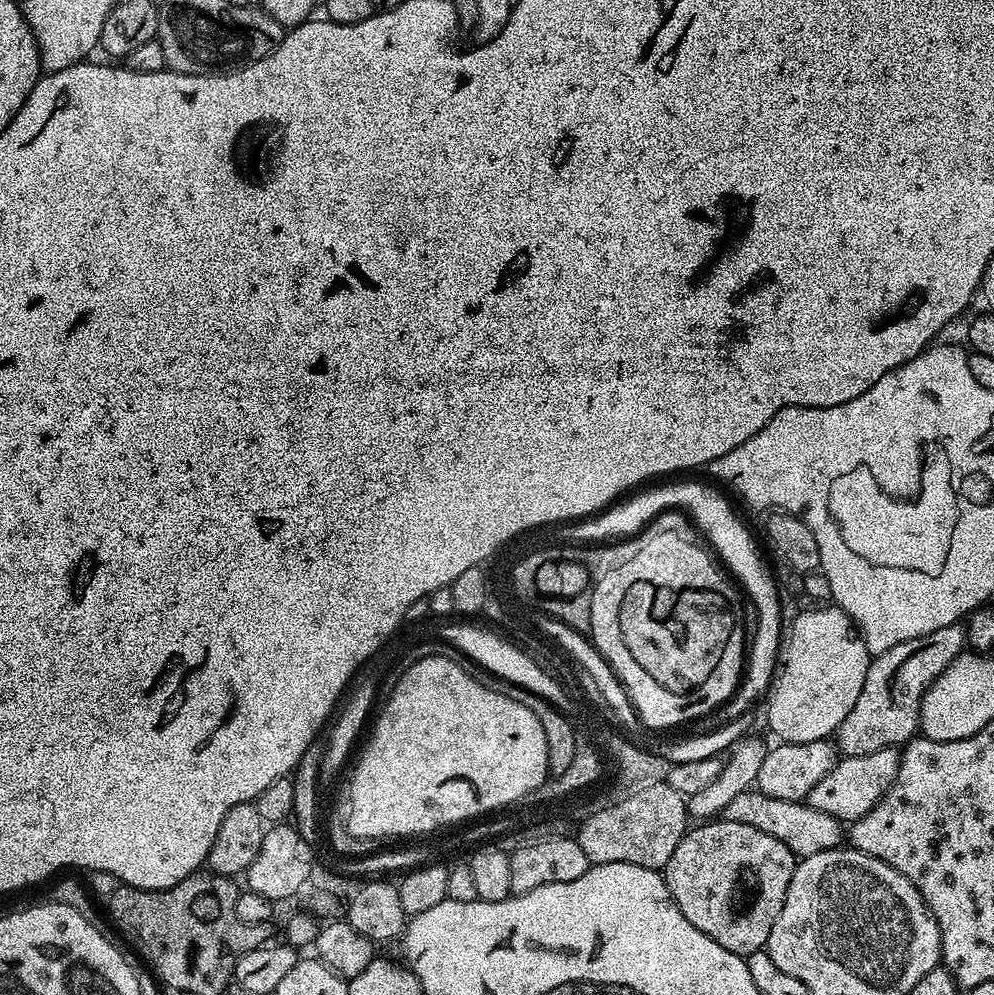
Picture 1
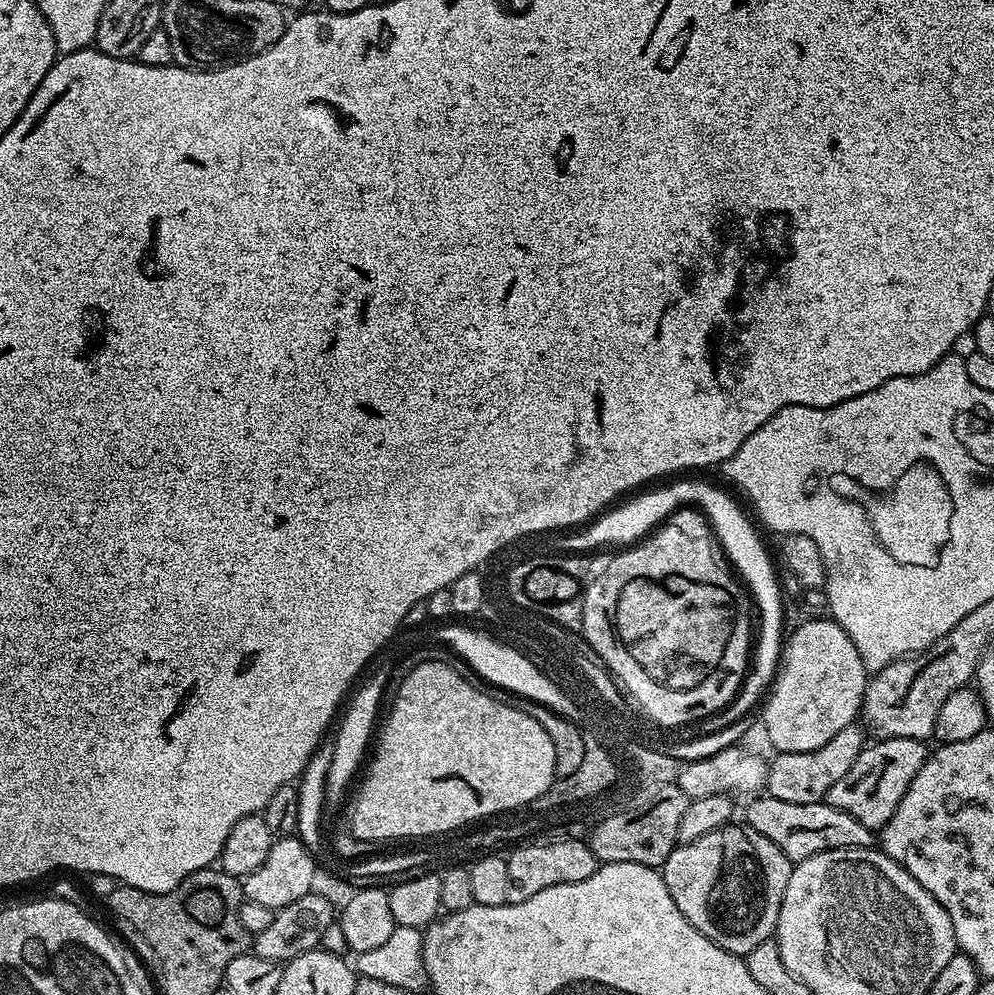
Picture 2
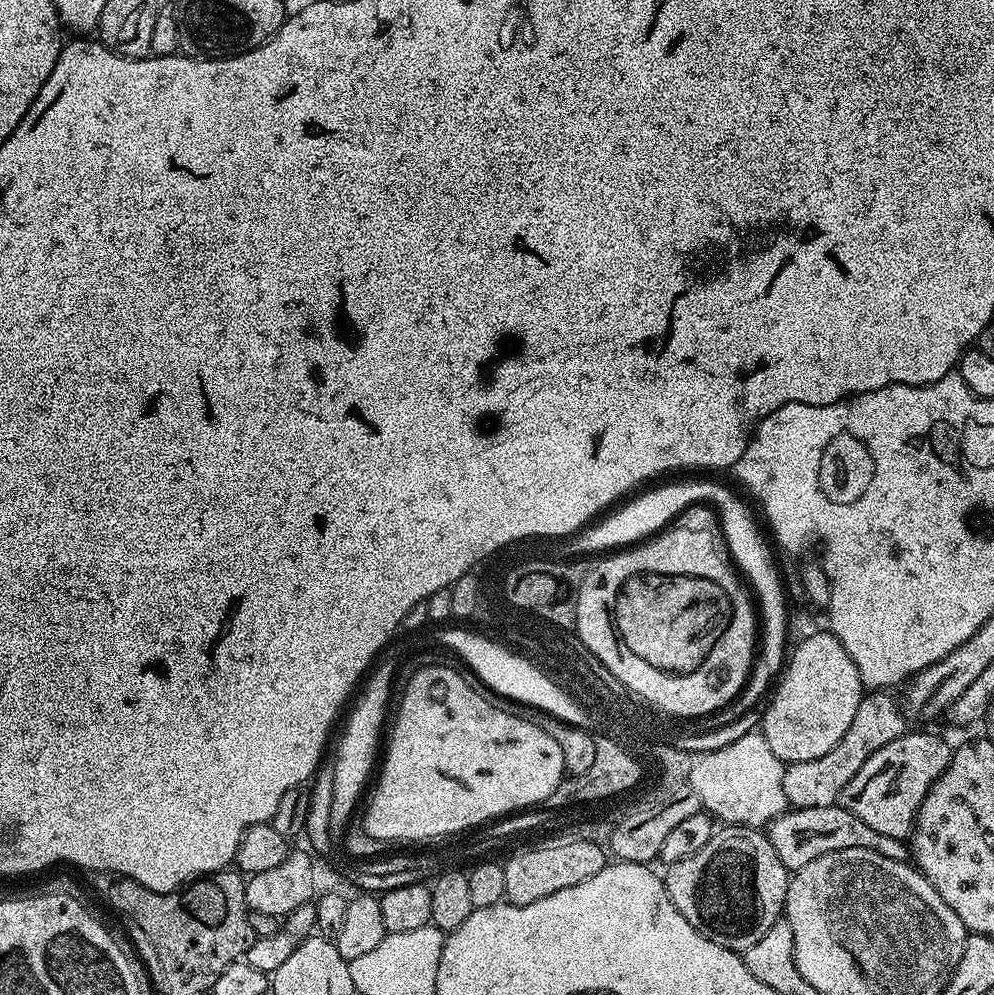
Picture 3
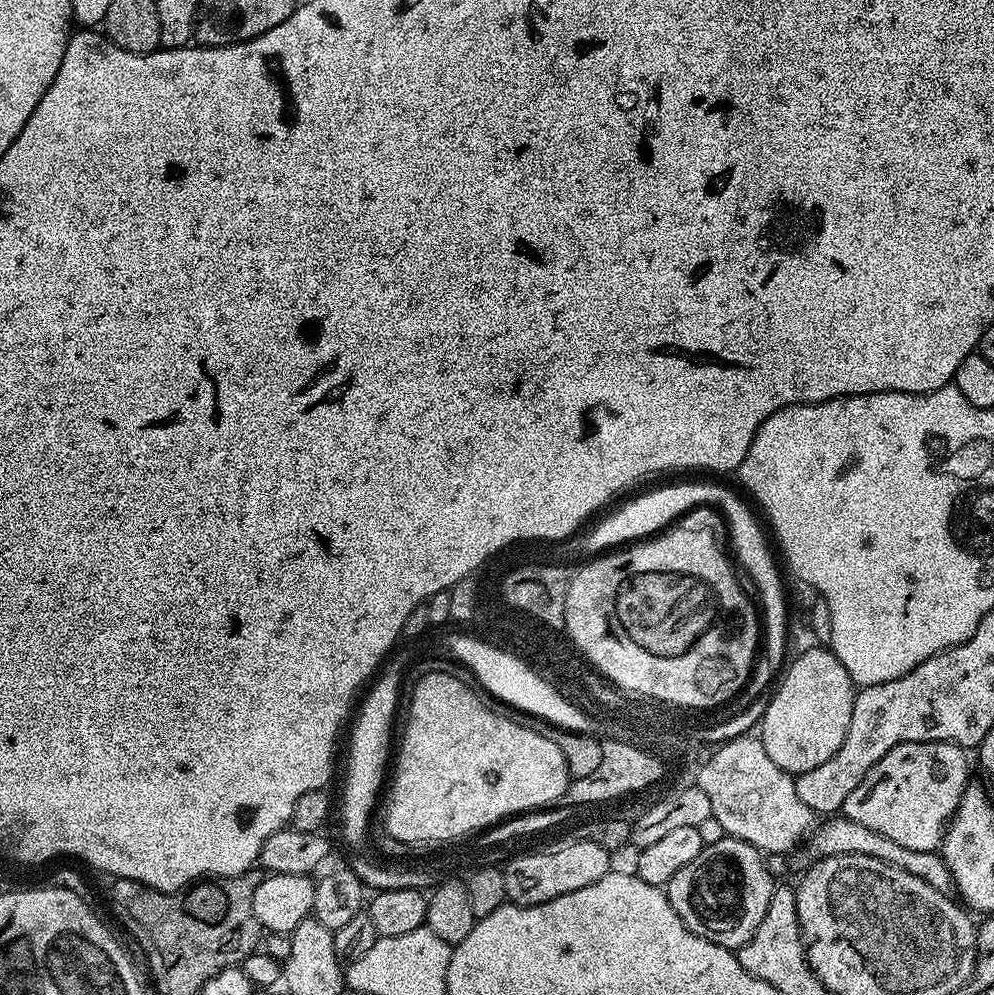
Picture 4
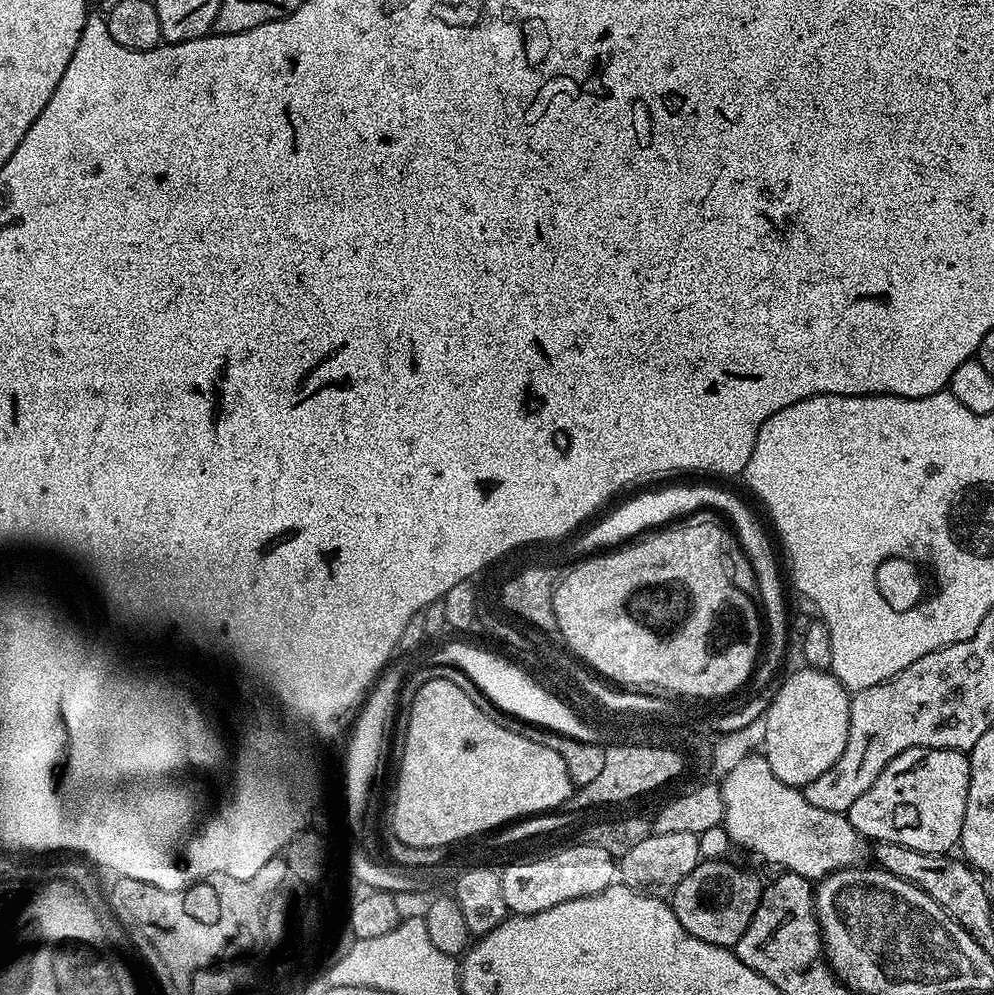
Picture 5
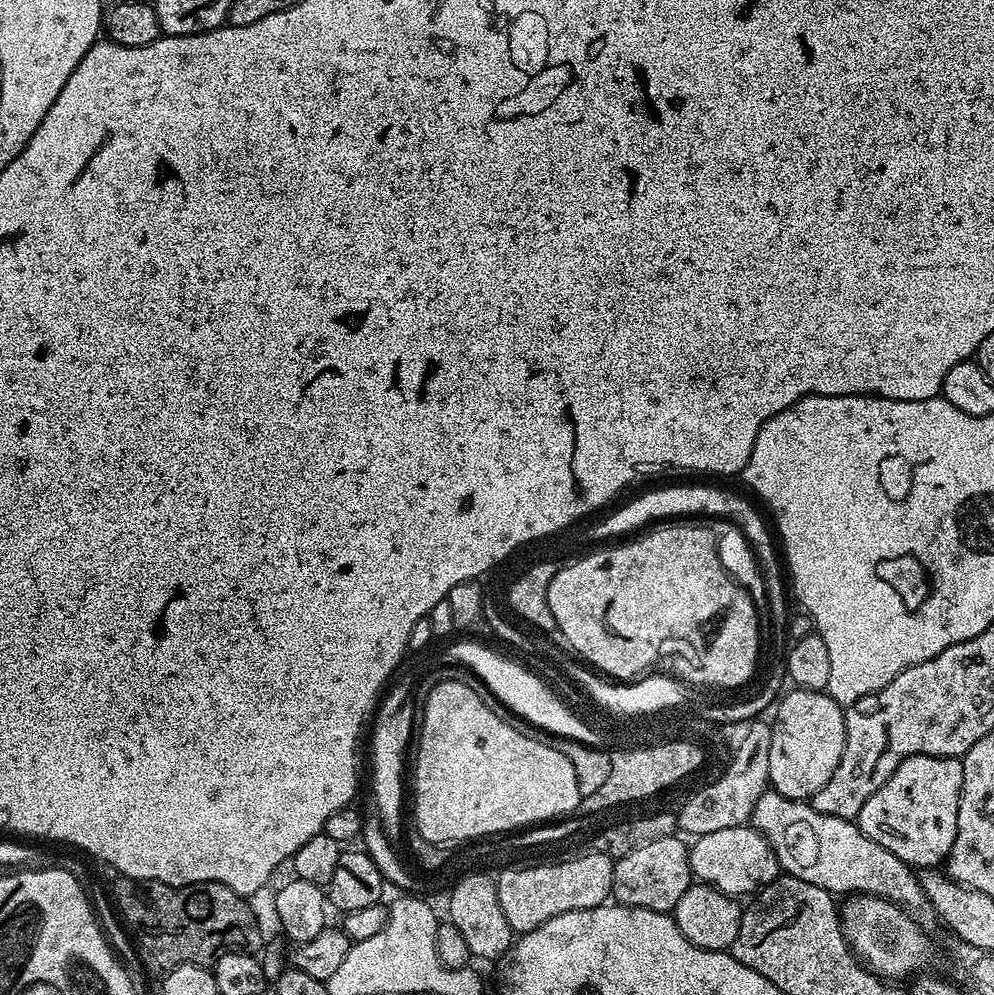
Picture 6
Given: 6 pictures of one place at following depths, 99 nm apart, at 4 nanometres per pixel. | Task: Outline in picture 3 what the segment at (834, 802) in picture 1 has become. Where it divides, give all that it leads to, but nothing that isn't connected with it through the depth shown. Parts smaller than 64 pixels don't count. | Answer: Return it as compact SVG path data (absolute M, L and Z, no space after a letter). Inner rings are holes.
M905 731L904 735L894 738L886 746L879 748L866 762L862 762L862 770L846 782L839 798L841 808L850 810L854 818L862 818L870 830L878 830L878 834L890 834L890 838L904 840L911 837L912 826L916 823L916 815L930 790L934 781L948 769L948 764L952 761L953 745L948 745L940 736L935 736L932 732L912 732Z

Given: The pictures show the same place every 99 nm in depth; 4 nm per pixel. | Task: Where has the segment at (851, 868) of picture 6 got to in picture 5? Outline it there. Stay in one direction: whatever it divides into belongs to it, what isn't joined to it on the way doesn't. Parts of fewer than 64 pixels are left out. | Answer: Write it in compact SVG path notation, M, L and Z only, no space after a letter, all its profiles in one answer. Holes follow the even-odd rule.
M763 754L741 755L738 766L724 774L722 782L724 784L721 783L719 789L724 799L723 827L733 845L738 844L758 854L762 859L778 865L783 871L804 876L813 882L819 882L831 872L851 868L863 861L860 859L864 856L865 841L860 833L854 830L854 826L850 826L847 815L810 806L801 789L782 782L782 778L778 778L774 770L770 770L770 762Z

